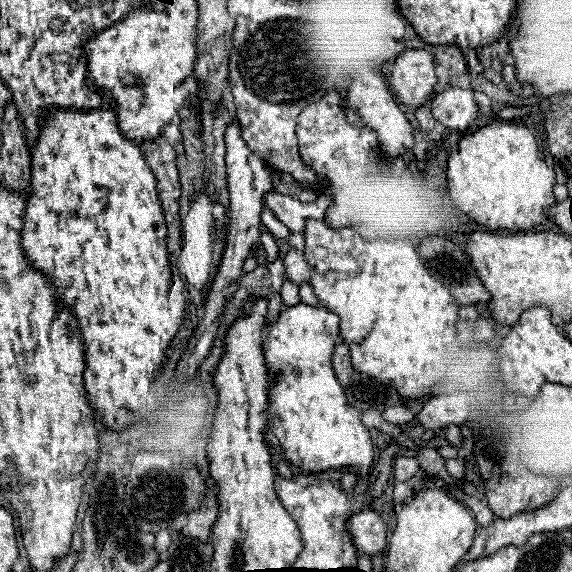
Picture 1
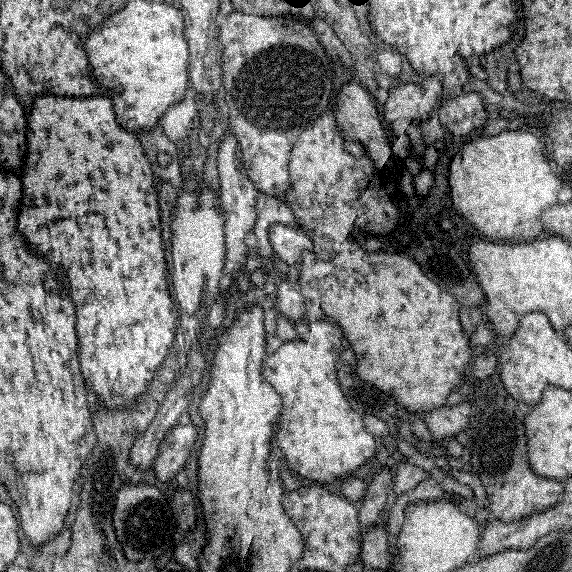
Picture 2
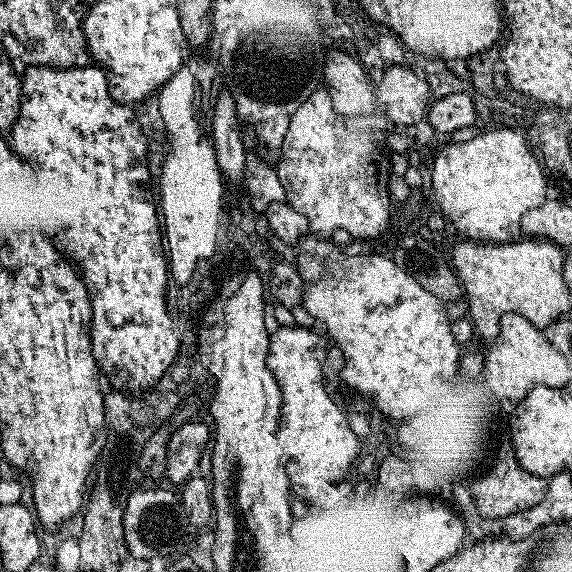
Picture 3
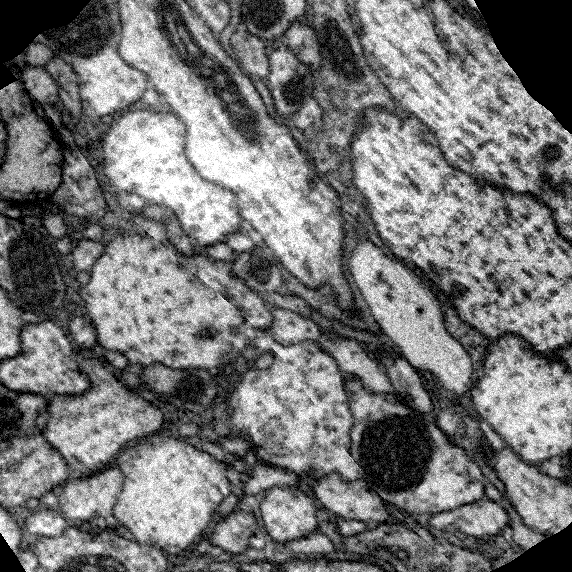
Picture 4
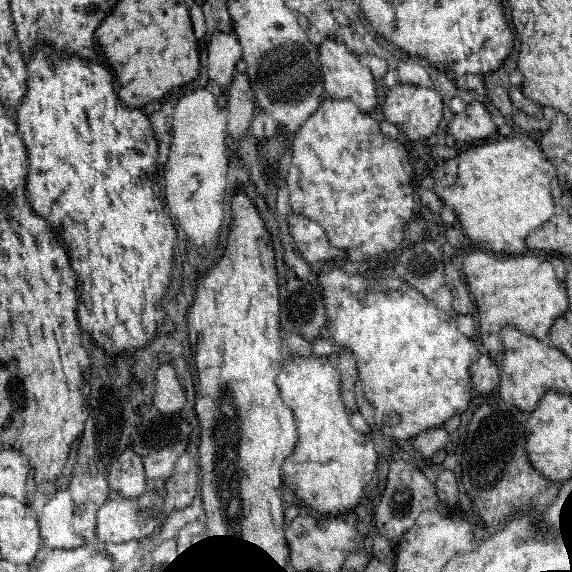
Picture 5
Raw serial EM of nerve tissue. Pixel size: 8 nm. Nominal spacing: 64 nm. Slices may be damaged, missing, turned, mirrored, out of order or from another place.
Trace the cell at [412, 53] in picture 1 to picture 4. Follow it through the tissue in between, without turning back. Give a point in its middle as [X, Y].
[288, 513]

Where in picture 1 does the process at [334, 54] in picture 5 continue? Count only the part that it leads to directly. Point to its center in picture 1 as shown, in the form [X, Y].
[367, 93]

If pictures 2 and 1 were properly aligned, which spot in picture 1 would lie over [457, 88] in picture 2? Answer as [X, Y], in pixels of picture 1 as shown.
[454, 81]

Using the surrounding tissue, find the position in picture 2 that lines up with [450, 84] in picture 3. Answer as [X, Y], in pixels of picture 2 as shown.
[465, 84]

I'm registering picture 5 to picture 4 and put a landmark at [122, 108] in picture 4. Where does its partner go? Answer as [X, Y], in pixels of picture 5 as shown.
[321, 512]

